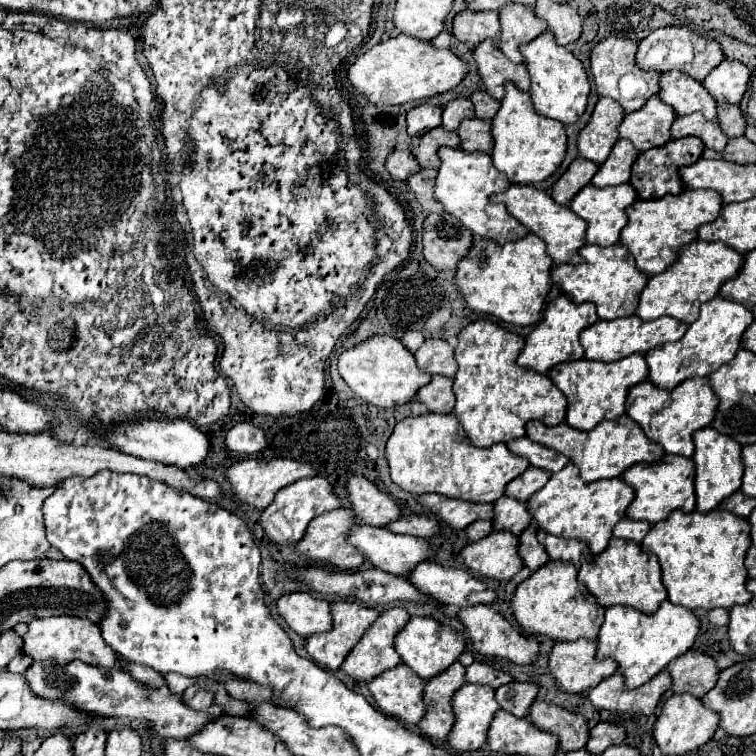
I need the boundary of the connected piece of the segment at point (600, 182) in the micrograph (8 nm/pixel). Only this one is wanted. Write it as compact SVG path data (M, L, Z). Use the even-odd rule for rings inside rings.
M618 140L616 146L612 148L608 160L600 166L598 174L592 178L592 184L604 188L604 186L618 186L626 184L630 180L632 164L640 156L640 150L632 146L628 140Z

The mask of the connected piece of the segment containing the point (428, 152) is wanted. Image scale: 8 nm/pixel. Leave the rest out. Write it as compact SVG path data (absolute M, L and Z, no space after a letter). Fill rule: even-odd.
M442 126L426 132L420 138L420 146L414 148L414 156L420 162L422 168L438 168L440 158L438 158L438 148L448 146L448 148L460 148L460 138L456 132L446 132Z

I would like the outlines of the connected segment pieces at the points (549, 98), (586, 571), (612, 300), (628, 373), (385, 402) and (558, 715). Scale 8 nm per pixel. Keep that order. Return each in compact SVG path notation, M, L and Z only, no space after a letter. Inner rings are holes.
M544 32L536 40L520 46L520 52L526 58L526 66L532 78L530 94L536 112L554 118L562 124L578 122L586 110L588 94L590 94L590 80L582 62L570 50L556 44L552 32Z
M612 538L602 554L594 556L588 562L582 562L578 570L578 580L586 584L586 588L596 596L602 606L624 604L640 612L652 614L658 610L660 602L666 600L666 588L662 584L662 570L658 558L652 552L644 552L640 544L628 540Z
M614 244L608 248L602 246L584 246L580 248L580 256L584 258L582 264L562 264L552 268L552 284L562 288L576 304L580 302L594 302L598 308L598 316L602 320L614 320L632 316L638 308L638 296L644 290L648 278L640 270L636 270L636 262L632 254L622 246Z
M632 354L618 362L596 362L596 360L576 360L562 362L548 372L550 380L568 398L568 426L576 430L592 430L602 420L614 420L626 412L628 390L640 382L646 382L648 366L644 354Z
M372 336L352 350L344 350L338 358L338 370L356 396L378 408L394 408L410 402L412 396L432 380L430 374L416 366L414 354L392 336Z
M536 700L530 708L528 720L532 720L542 730L556 734L560 738L560 748L564 752L580 750L588 742L590 734L588 720L582 714L574 714L556 704L546 704Z

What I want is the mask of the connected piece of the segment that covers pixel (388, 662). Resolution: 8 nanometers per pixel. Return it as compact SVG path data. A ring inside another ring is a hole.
M394 606L394 608L388 608L380 614L380 618L372 624L372 628L368 628L368 632L364 634L364 638L356 644L356 648L348 654L348 658L344 660L342 664L342 672L356 678L356 680L366 680L370 682L372 678L380 676L384 670L390 670L392 666L398 666L402 660L398 656L398 652L394 650L394 636L408 624L410 620L410 614L400 608L400 606Z

